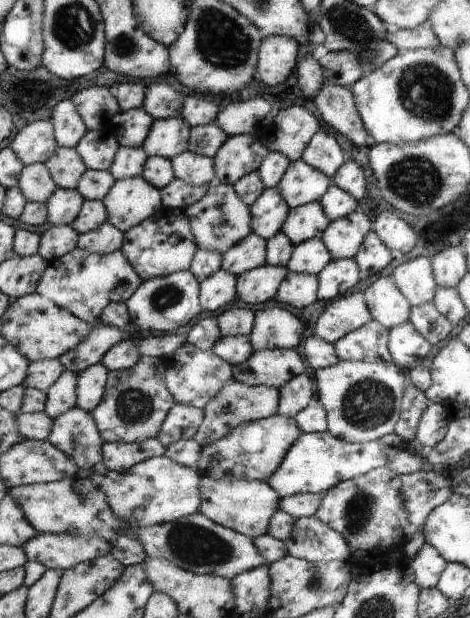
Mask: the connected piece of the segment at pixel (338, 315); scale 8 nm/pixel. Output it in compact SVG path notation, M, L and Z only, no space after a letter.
M358 291L352 295L344 295L342 299L330 301L319 315L313 333L316 337L335 344L341 337L372 319L364 295Z

